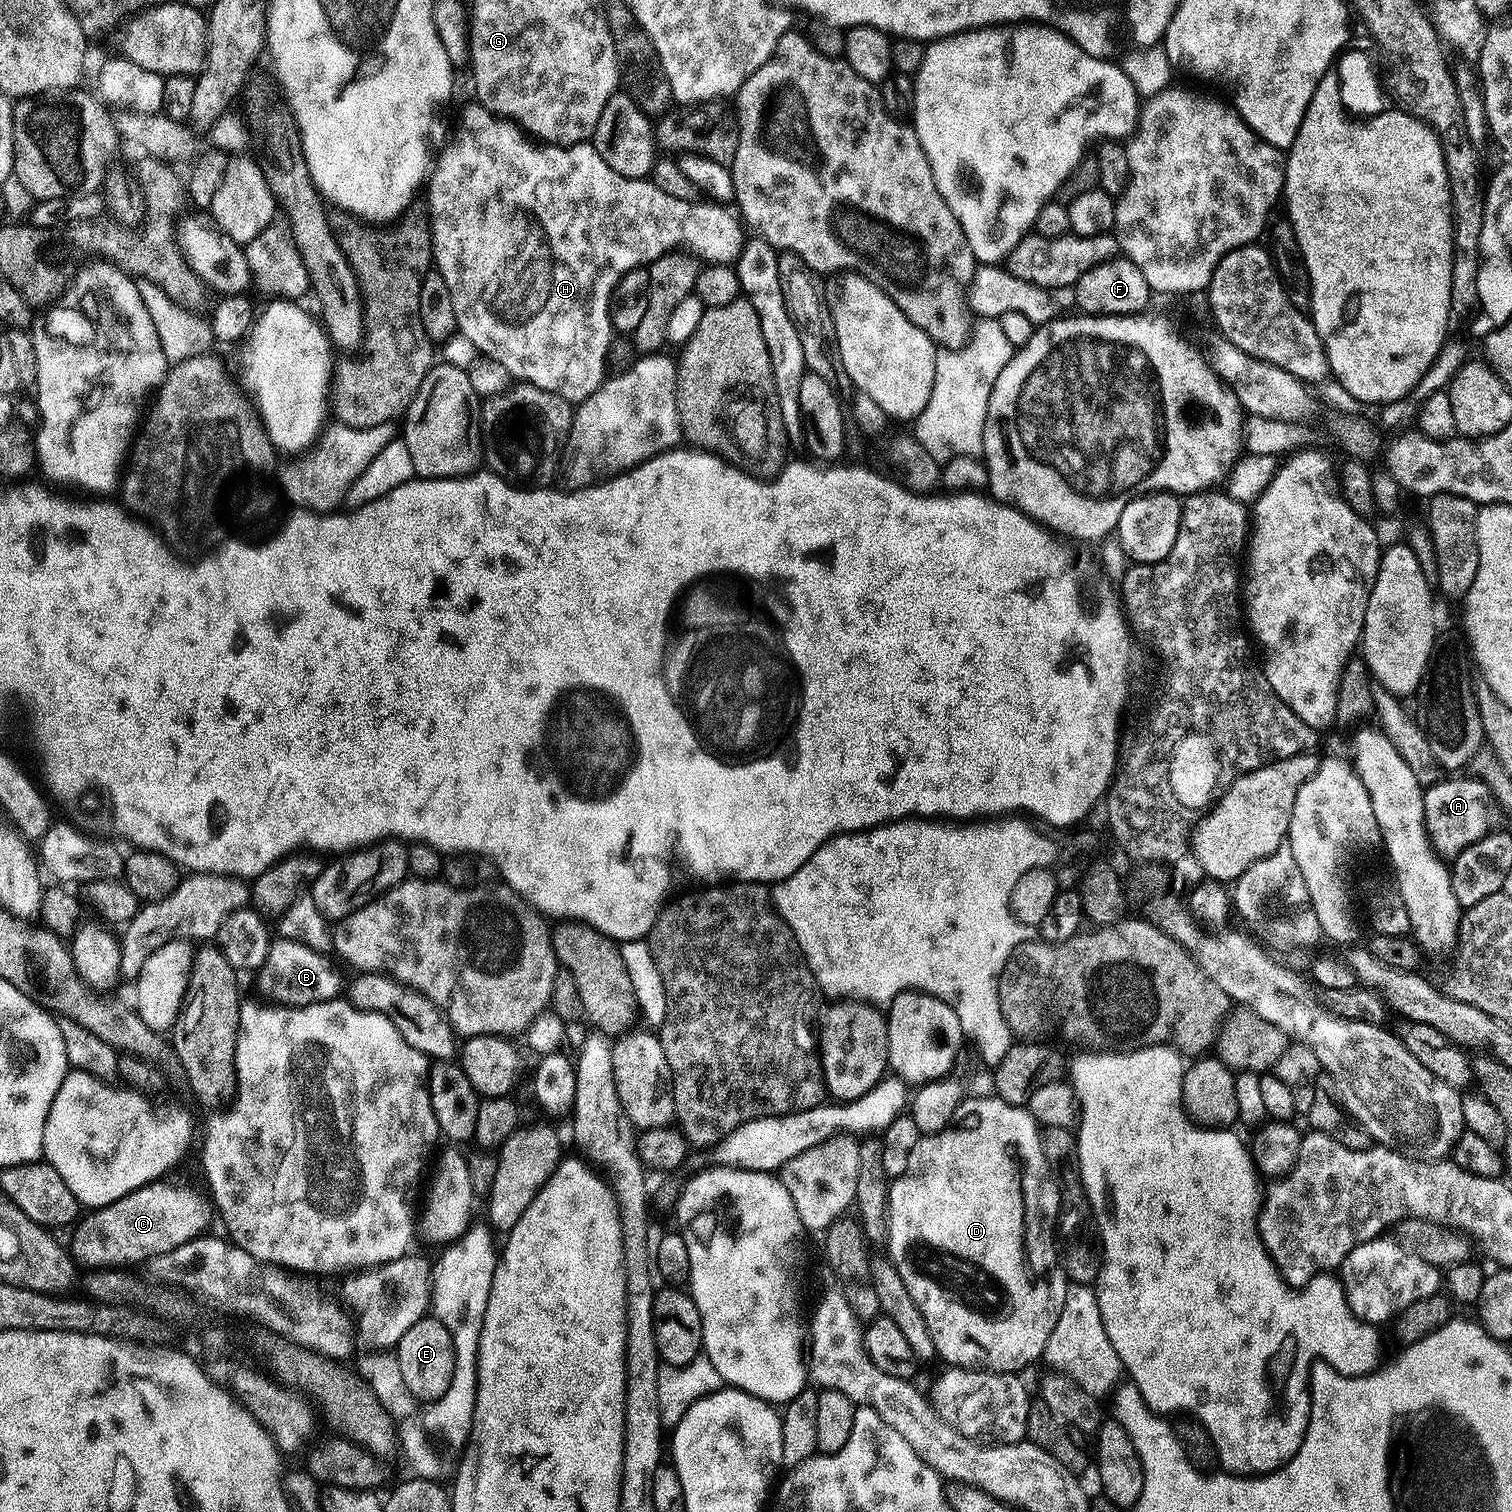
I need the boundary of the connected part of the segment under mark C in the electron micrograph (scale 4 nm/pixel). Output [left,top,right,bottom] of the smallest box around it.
[70,1178,214,1270]

